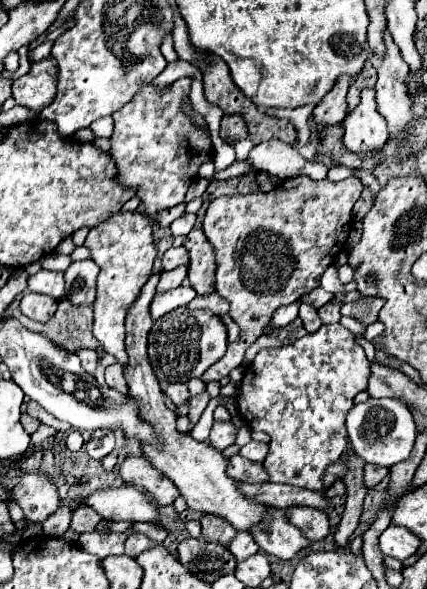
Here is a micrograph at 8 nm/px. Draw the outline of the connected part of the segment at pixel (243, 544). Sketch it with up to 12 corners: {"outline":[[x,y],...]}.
{"outline":[[238,531],[230,551],[238,561],[258,553],[260,547],[248,531]]}

